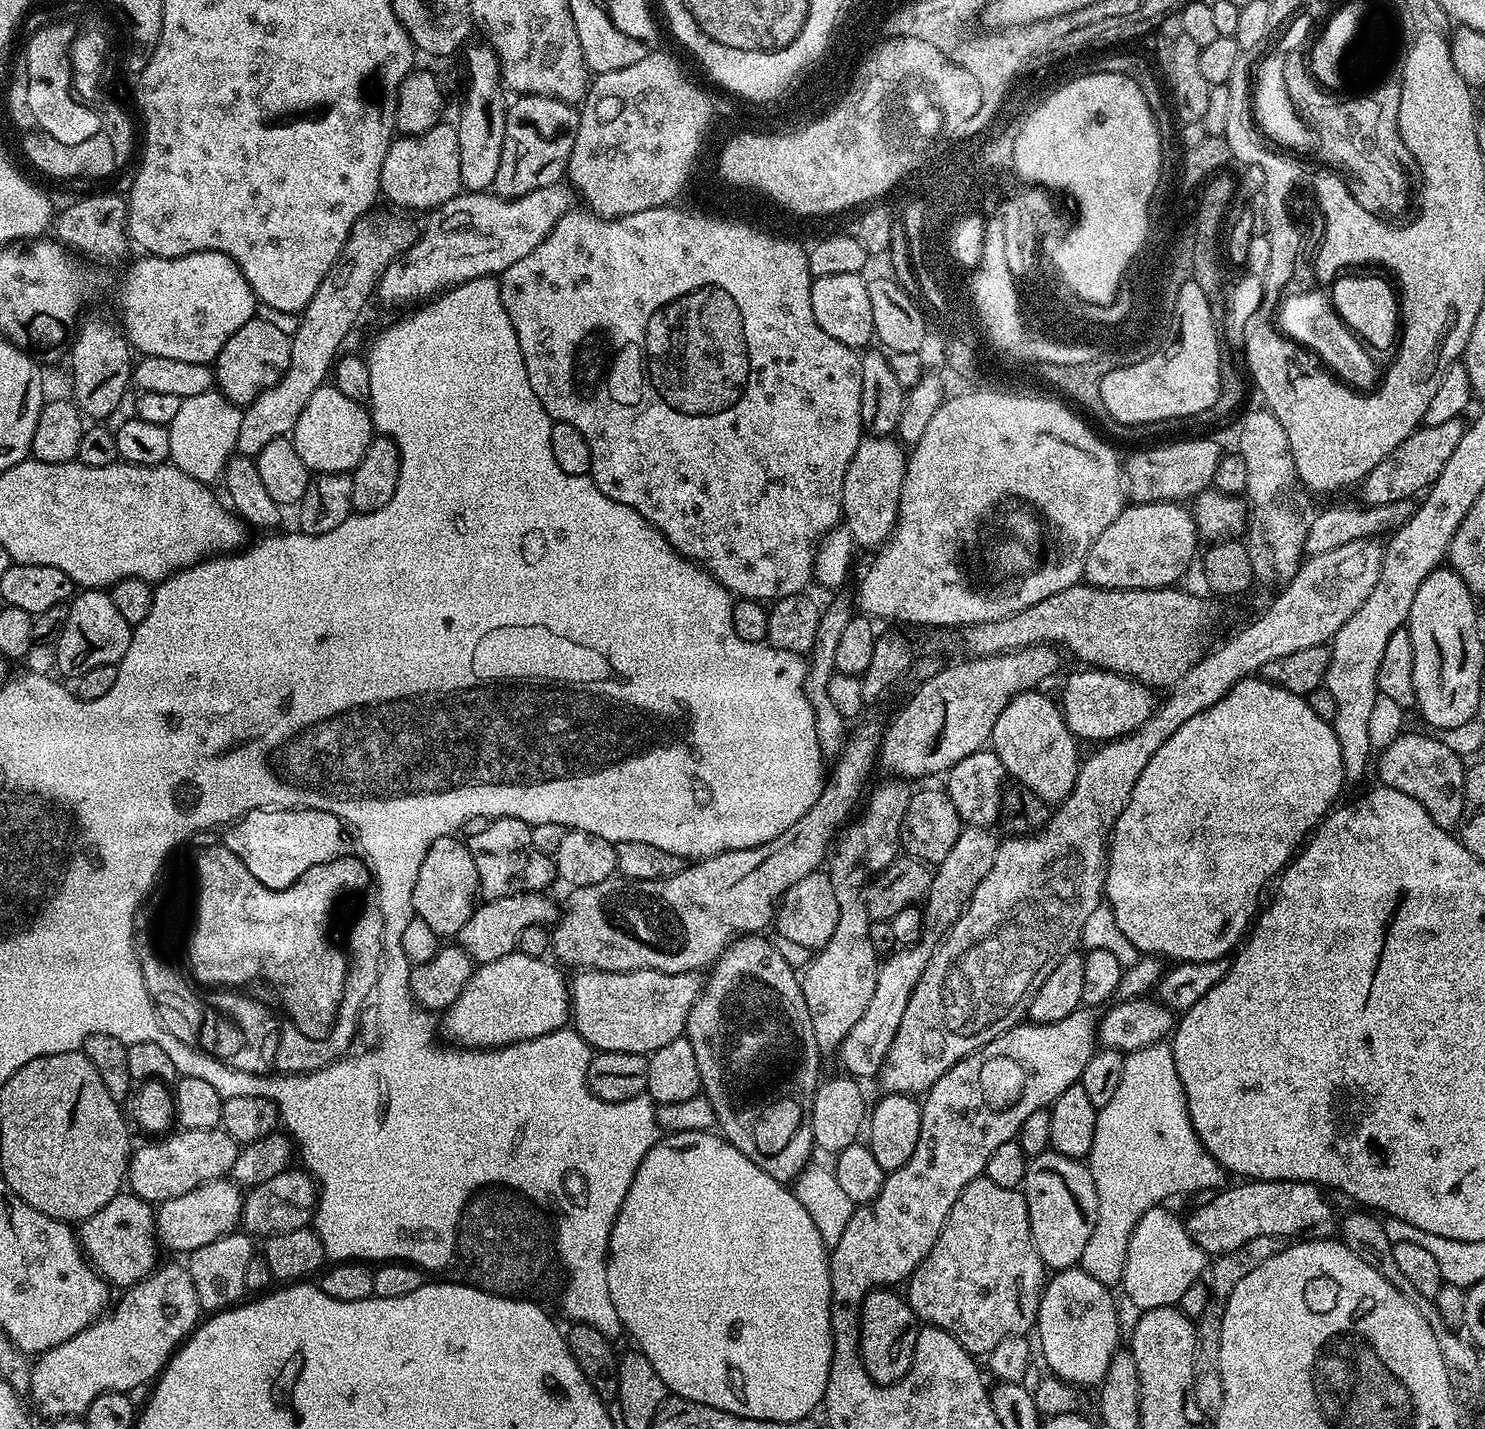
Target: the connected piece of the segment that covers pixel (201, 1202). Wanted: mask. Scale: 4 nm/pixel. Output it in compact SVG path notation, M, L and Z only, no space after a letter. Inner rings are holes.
M231 1178L211 1180L178 1198L159 1201L155 1209L156 1239L161 1249L169 1248L172 1252L187 1254L214 1242L219 1236L237 1231L240 1215L244 1205L244 1192L239 1184Z

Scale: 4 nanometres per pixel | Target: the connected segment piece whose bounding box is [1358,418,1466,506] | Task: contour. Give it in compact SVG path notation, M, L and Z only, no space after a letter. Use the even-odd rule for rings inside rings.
M1457 418L1438 426L1424 424L1411 432L1397 448L1386 454L1386 458L1382 458L1380 464L1375 464L1363 473L1362 483L1358 488L1361 498L1364 499L1363 503L1369 506L1398 502L1399 499L1415 497L1416 492L1423 493L1438 478L1438 474L1442 474L1442 466L1446 466L1458 442L1462 442L1466 427L1465 421L1462 421L1463 419Z

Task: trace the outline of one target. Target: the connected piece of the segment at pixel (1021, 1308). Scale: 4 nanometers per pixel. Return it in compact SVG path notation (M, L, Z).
M986 1178L972 1180L958 1194L938 1242L906 1281L906 1299L917 1321L946 1330L977 1358L987 1357L1002 1338L1028 1336L1036 1327L1040 1294L1046 1283L1046 1269L1032 1241L1028 1207L1023 1191L998 1186Z

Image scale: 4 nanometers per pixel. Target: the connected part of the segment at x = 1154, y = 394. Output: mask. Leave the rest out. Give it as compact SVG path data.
M1190 286L1180 292L1180 340L1164 352L1164 356L1156 356L1156 360L1148 360L1140 364L1140 368L1112 372L1112 376L1104 379L1104 394L1102 396L1103 411L1108 411L1120 424L1135 426L1149 424L1159 420L1181 418L1196 418L1219 398L1220 392L1220 364L1222 355L1222 343L1217 340L1208 318L1208 303L1201 296L1200 288Z

